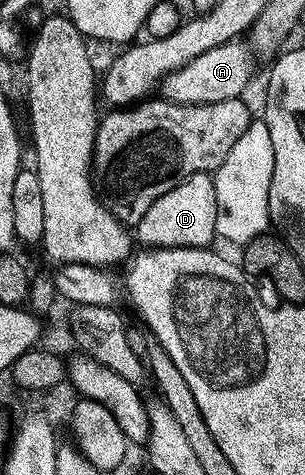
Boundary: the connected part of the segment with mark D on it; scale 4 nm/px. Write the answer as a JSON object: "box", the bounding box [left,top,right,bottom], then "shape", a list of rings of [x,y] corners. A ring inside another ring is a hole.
{"box":[136,171,216,248],"shape":[[[209,171],[196,173],[176,189],[168,189],[160,201],[144,213],[144,217],[136,225],[136,239],[147,248],[152,247],[204,247],[216,239],[216,185],[213,174]],[[138,231],[138,235],[137,235]]]}

